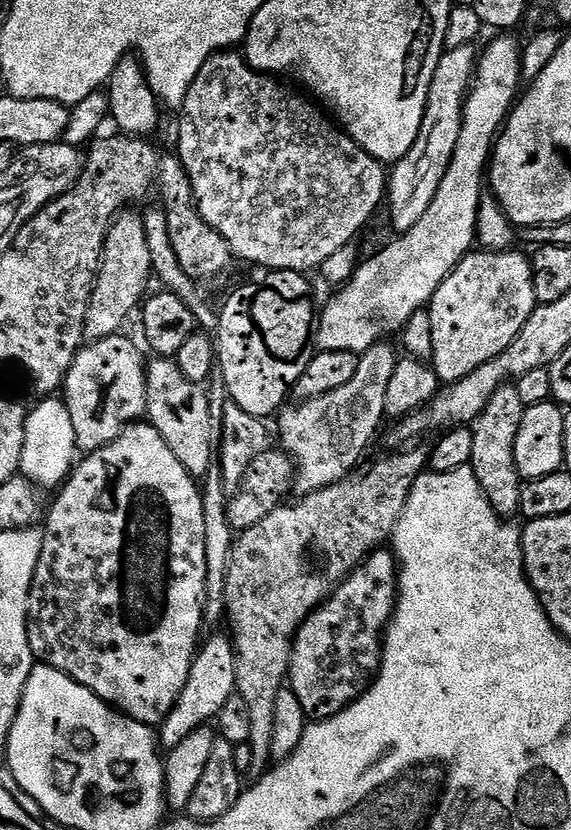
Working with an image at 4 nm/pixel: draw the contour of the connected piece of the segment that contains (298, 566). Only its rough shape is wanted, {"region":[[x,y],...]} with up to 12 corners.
{"region":[[408,446],[232,541],[224,611],[247,775],[273,763],[292,639],[391,537],[430,452]]}

